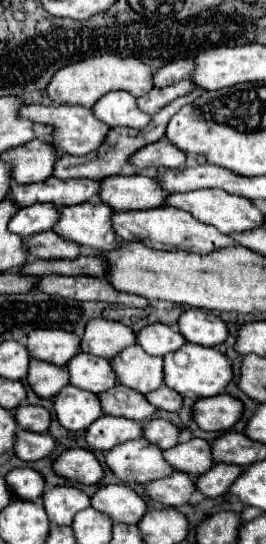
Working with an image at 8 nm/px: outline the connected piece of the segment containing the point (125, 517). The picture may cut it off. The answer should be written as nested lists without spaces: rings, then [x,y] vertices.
[[[105,485],[93,497],[91,505],[97,511],[111,515],[117,523],[139,523],[147,511],[147,503],[129,485]]]

